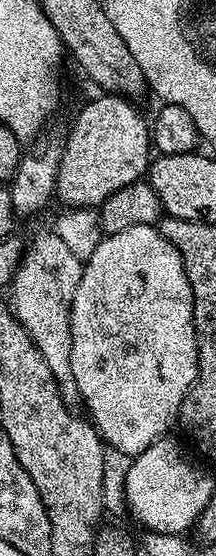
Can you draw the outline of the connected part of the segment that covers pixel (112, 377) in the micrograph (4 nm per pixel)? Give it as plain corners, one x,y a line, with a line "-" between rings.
147,224
146,226
130,226
126,230
122,230
121,232
113,232
111,234
105,235
102,240
100,240
97,244
97,248
90,255
88,260
83,261
82,271
80,274
80,281
78,282
78,286
74,290
74,302
71,306
72,317
70,318
70,326
72,327
72,345
70,346
70,362
72,366
72,374
70,377
71,383
76,383
76,388
81,392
82,395
88,399
88,404
92,407
92,417
90,417
91,423
94,425
97,432
100,434
101,441
109,449
117,448
118,451
121,452
122,455
128,456
127,458
134,458
138,455
139,452
145,452
148,447
153,444
155,440
167,437
169,435
168,427
171,424
175,425
177,423
180,407
182,406
182,402
188,396
188,391
192,389
193,384
196,382
196,377
200,370
200,362
196,359
196,327
192,324
192,287
190,286
190,282
186,278
186,270
184,269
184,259
182,258
182,254
179,250
176,249
172,243
165,238
163,234
160,233
159,227
153,226
151,224

